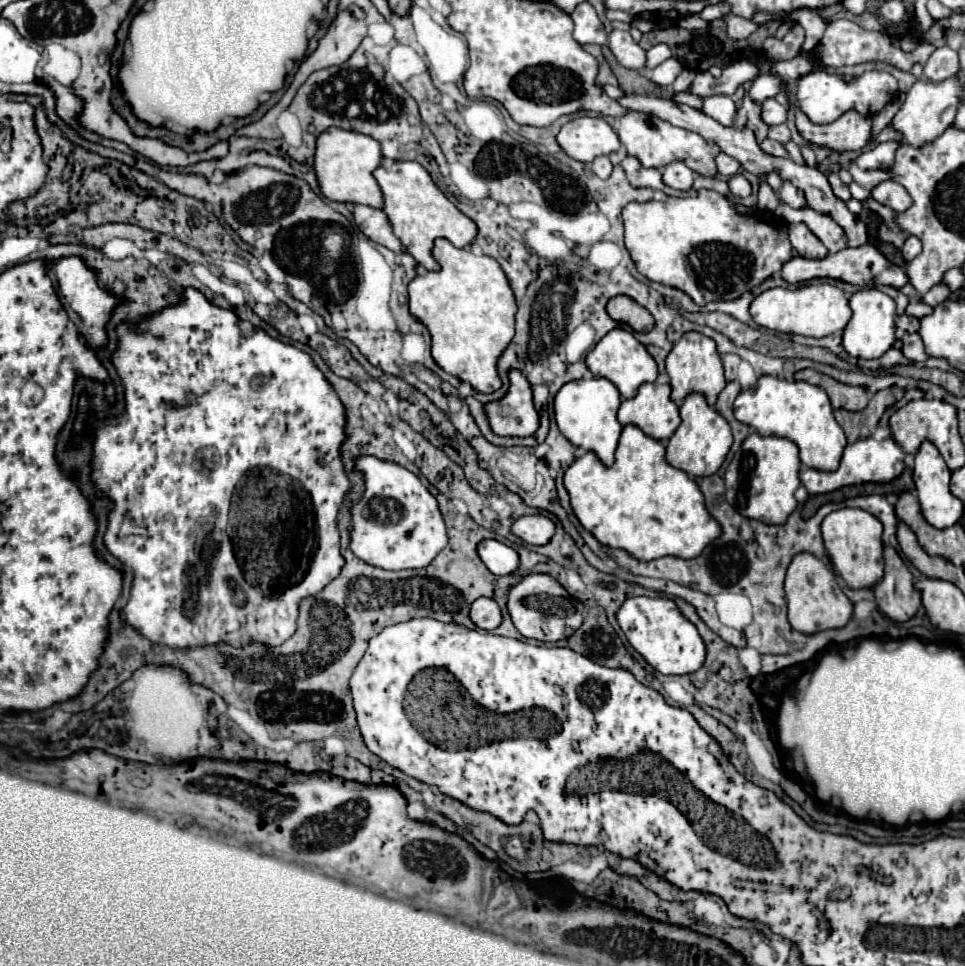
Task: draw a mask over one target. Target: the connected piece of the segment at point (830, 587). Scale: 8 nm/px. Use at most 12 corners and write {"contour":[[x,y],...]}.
{"contour":[[798,553],[786,571],[790,625],[844,627],[852,603],[830,569]]}

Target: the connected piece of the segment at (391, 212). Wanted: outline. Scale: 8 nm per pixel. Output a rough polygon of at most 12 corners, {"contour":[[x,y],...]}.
{"contour":[[415,161],[374,171],[394,235],[428,271],[436,237],[468,247],[476,225]]}

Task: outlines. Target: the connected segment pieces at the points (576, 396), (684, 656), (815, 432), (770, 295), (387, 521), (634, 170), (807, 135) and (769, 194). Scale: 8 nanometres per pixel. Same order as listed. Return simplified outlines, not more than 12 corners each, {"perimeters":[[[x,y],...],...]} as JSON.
{"perimeters":[[[576,379],[554,397],[560,433],[614,463],[620,393]],[[666,597],[616,613],[628,643],[662,675],[702,667],[696,627]],[[764,375],[734,401],[762,437],[834,471],[846,447],[824,389]],[[828,283],[768,289],[752,319],[806,337],[842,331],[846,295]],[[362,455],[350,549],[426,567],[448,543],[436,499],[402,465]],[[626,157],[622,169],[632,187],[650,187],[666,195],[678,191],[664,185],[658,169],[644,169],[636,157]],[[794,107],[806,143],[836,153],[858,151],[872,121],[846,111],[828,125],[812,123]],[[767,183],[758,190],[758,209],[774,213],[779,201]]]}

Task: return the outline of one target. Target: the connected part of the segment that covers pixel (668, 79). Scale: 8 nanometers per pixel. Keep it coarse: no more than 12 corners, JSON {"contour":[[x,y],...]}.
{"contour":[[670,57],[650,71],[650,81],[670,87],[682,65]]}

